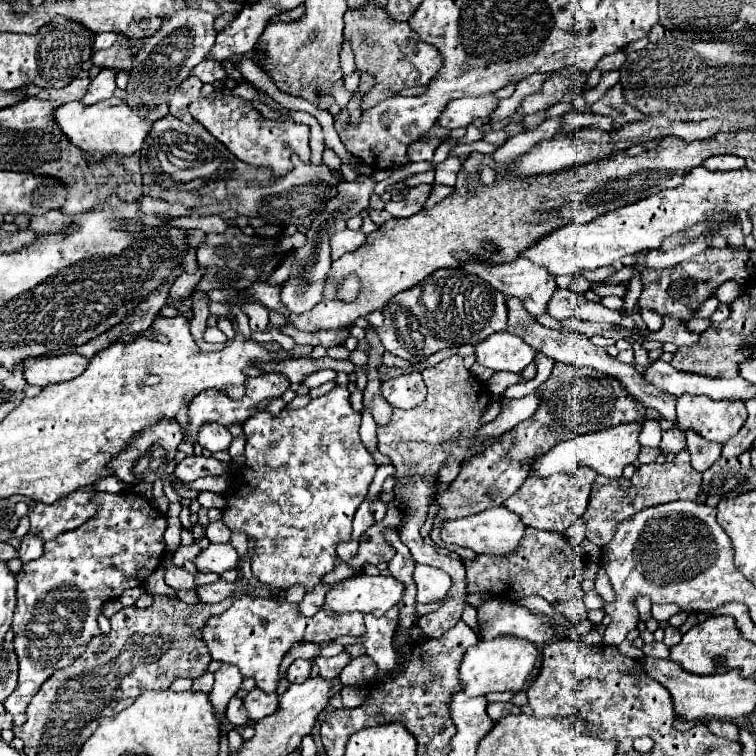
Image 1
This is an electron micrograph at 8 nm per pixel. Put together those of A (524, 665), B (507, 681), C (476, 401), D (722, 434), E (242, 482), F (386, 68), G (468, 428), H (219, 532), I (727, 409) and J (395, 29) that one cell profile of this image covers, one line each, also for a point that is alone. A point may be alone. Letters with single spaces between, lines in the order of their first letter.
A B
C G
D I
E
F J
H

